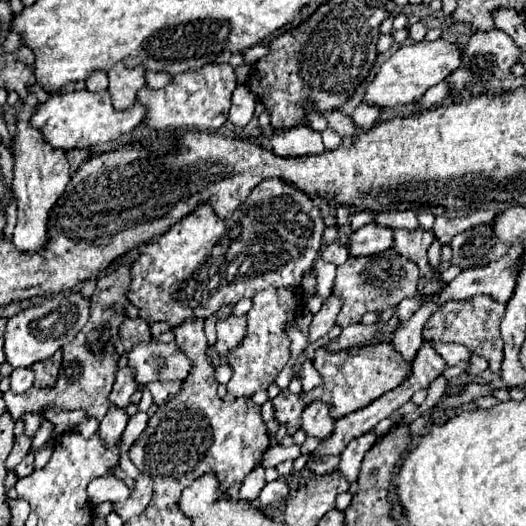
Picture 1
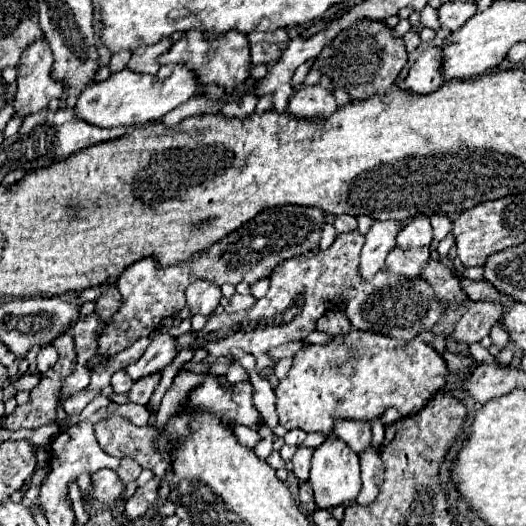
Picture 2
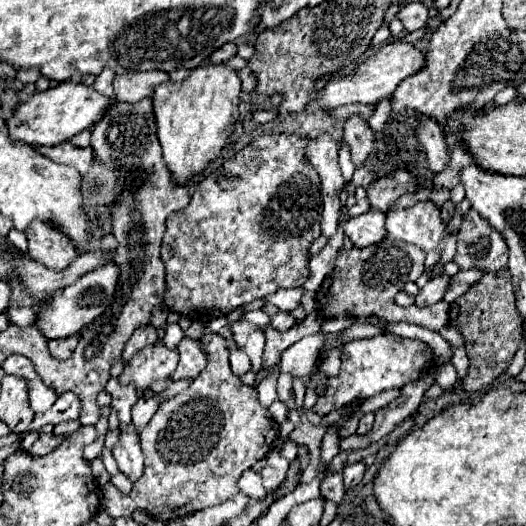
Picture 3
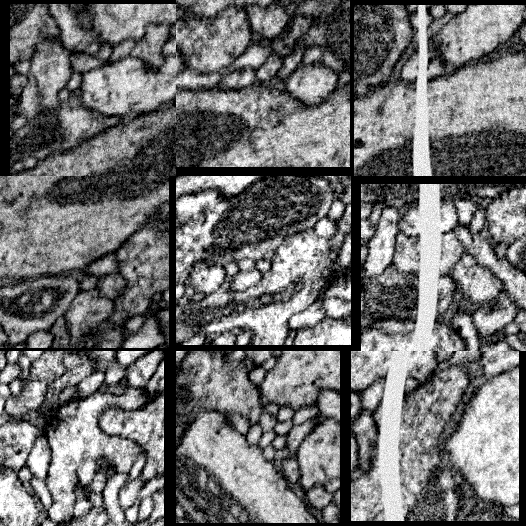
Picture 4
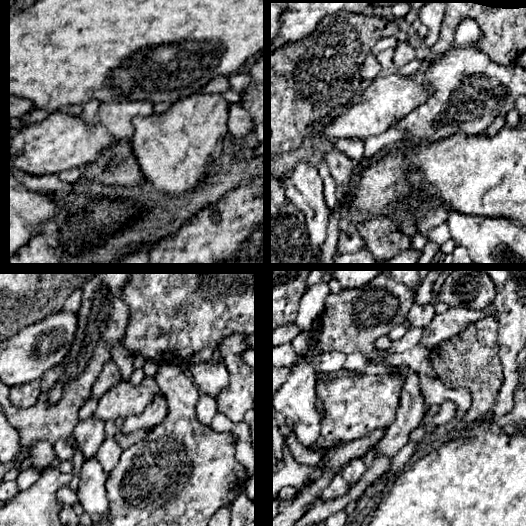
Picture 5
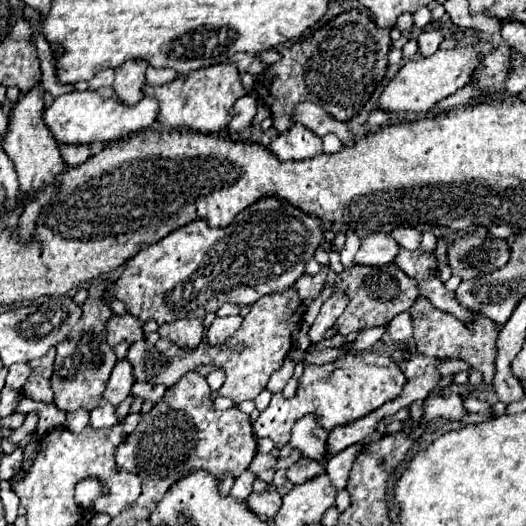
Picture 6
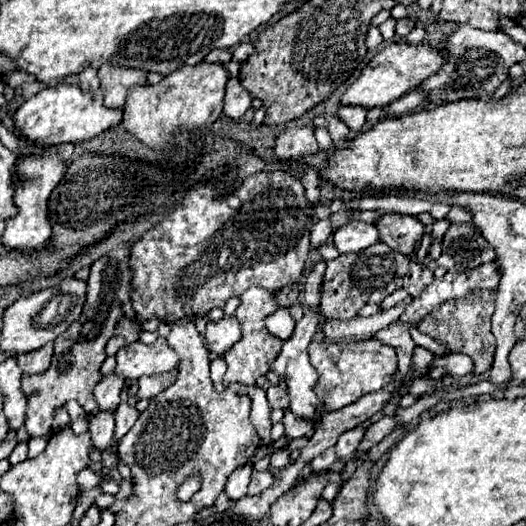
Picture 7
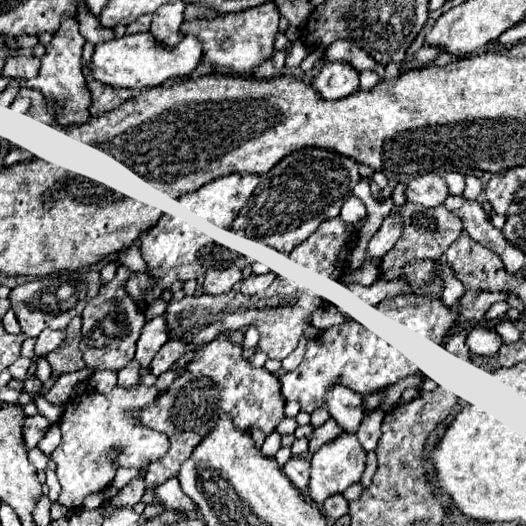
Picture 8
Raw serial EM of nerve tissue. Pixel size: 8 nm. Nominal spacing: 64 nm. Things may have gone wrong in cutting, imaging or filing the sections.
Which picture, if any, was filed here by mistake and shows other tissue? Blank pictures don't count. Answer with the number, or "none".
none

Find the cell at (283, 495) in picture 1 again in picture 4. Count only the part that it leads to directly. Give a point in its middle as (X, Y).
(291, 468)

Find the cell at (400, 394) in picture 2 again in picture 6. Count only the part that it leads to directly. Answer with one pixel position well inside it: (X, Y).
(338, 394)

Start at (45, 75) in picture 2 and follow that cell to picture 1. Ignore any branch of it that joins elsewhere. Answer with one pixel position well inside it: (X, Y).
(41, 173)

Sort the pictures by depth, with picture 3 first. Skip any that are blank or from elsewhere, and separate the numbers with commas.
3, 5, 7, 1, 6, 8, 4, 2

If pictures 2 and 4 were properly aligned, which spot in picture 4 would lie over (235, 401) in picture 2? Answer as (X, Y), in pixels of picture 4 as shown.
(229, 379)

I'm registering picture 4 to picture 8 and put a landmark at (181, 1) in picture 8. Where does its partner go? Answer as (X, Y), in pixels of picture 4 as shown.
(160, 27)

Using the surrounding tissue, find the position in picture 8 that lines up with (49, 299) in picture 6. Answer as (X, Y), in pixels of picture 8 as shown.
(74, 268)

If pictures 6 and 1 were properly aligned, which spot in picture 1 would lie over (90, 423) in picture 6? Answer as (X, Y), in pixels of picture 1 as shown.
(100, 424)

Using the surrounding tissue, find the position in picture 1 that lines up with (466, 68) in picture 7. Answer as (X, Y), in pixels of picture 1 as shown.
(472, 71)

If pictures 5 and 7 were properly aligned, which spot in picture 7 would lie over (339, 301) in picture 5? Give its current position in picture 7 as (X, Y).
(334, 267)

